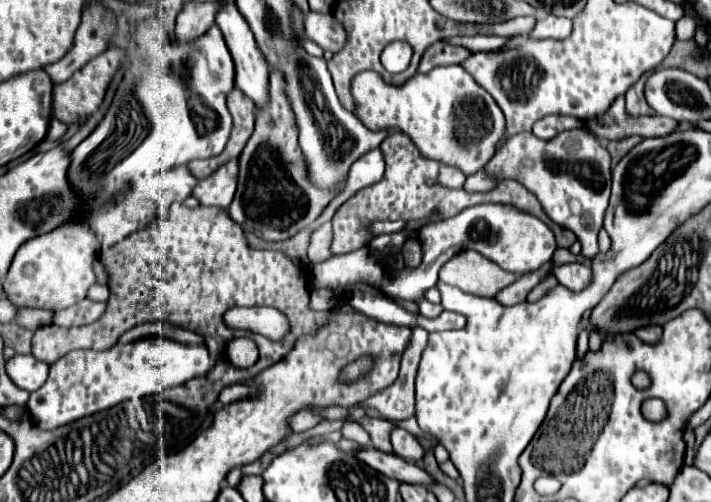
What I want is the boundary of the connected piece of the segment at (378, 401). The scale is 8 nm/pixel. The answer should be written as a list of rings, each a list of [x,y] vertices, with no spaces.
[[[412,327],[410,343],[406,345],[402,355],[398,381],[390,389],[376,393],[374,397],[370,397],[370,401],[364,401],[362,405],[376,409],[390,419],[406,419],[414,415],[414,377],[418,371],[420,355],[426,349],[426,341],[428,331],[422,327]]]

